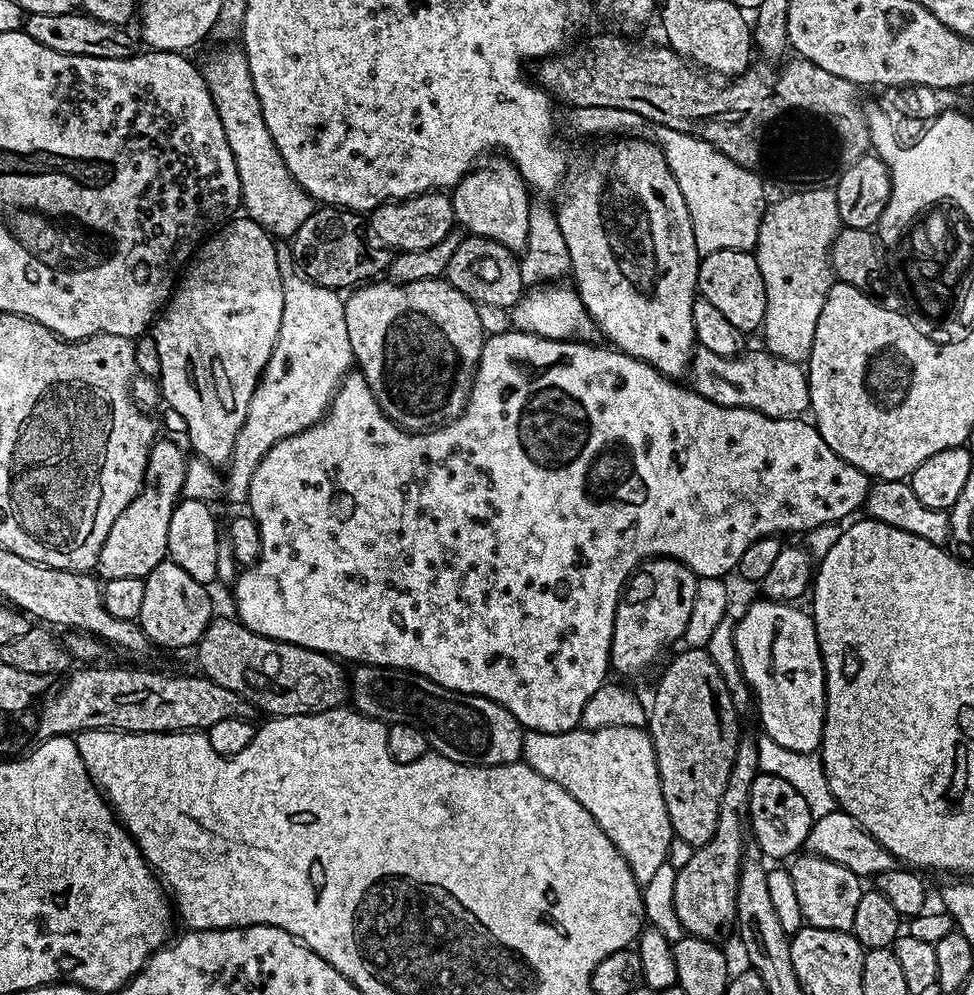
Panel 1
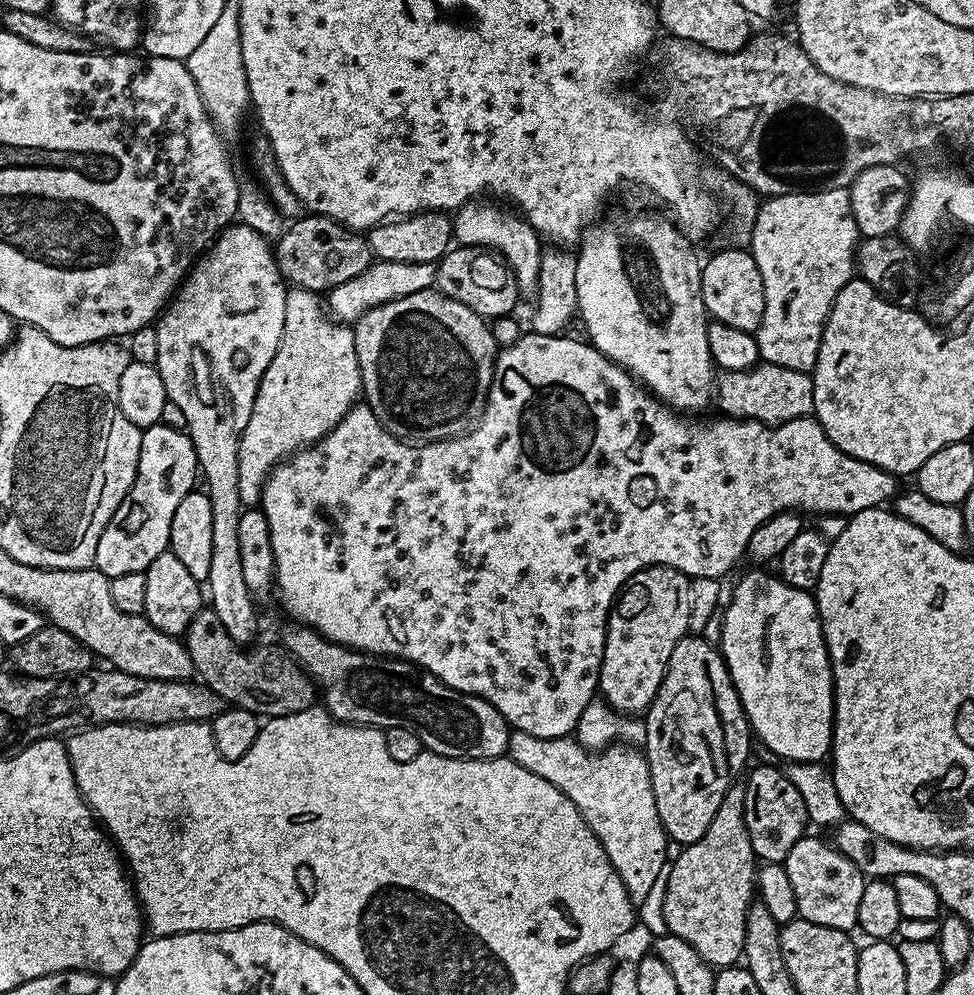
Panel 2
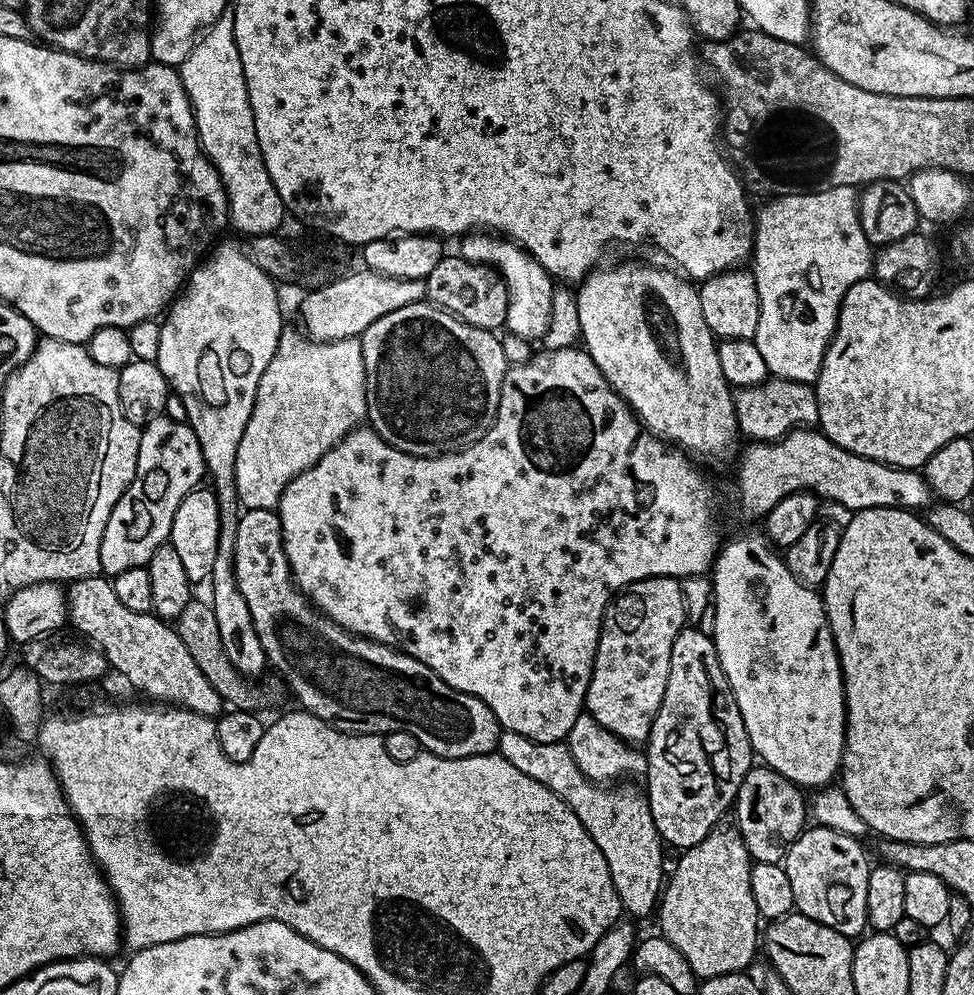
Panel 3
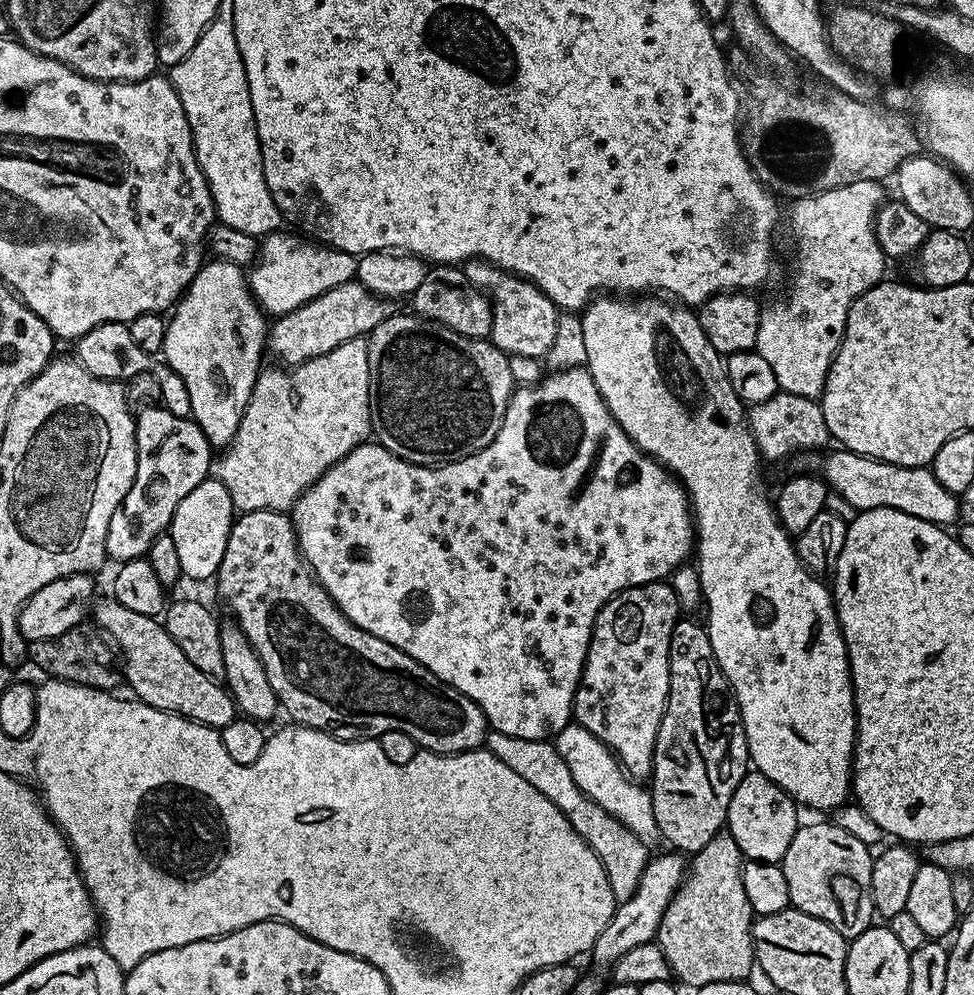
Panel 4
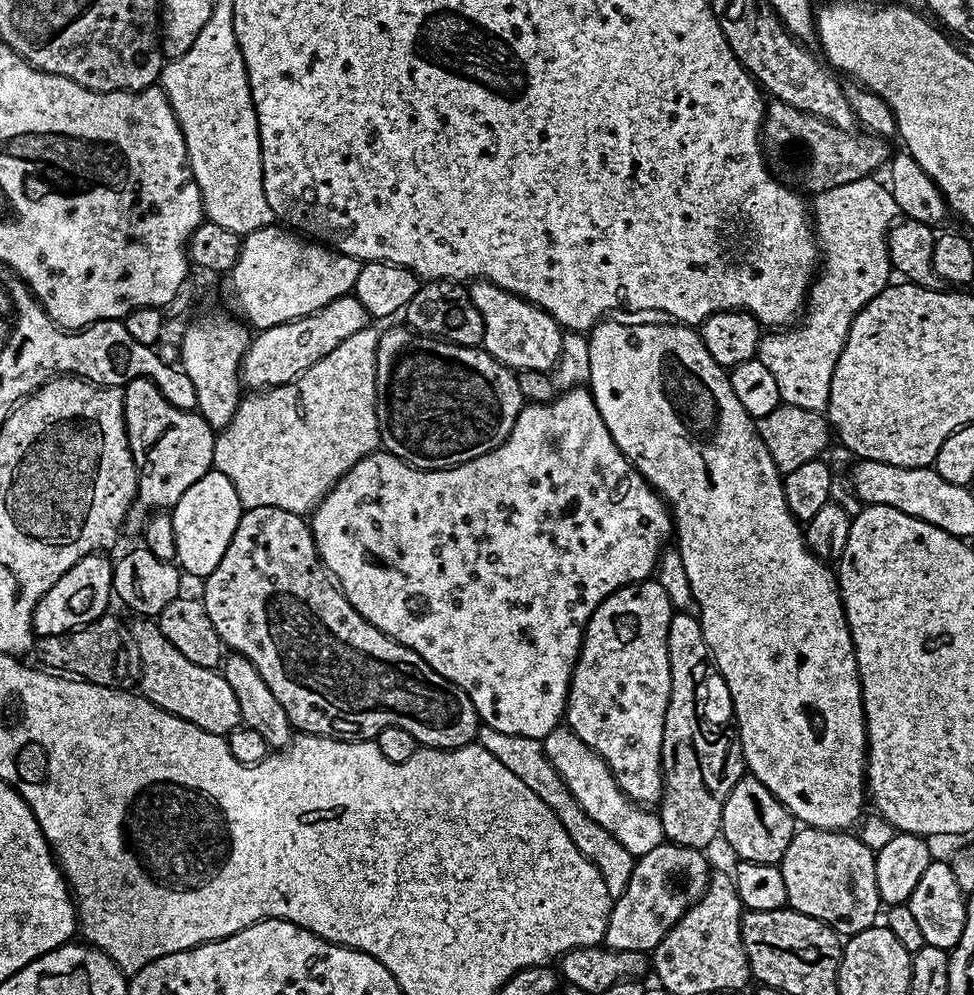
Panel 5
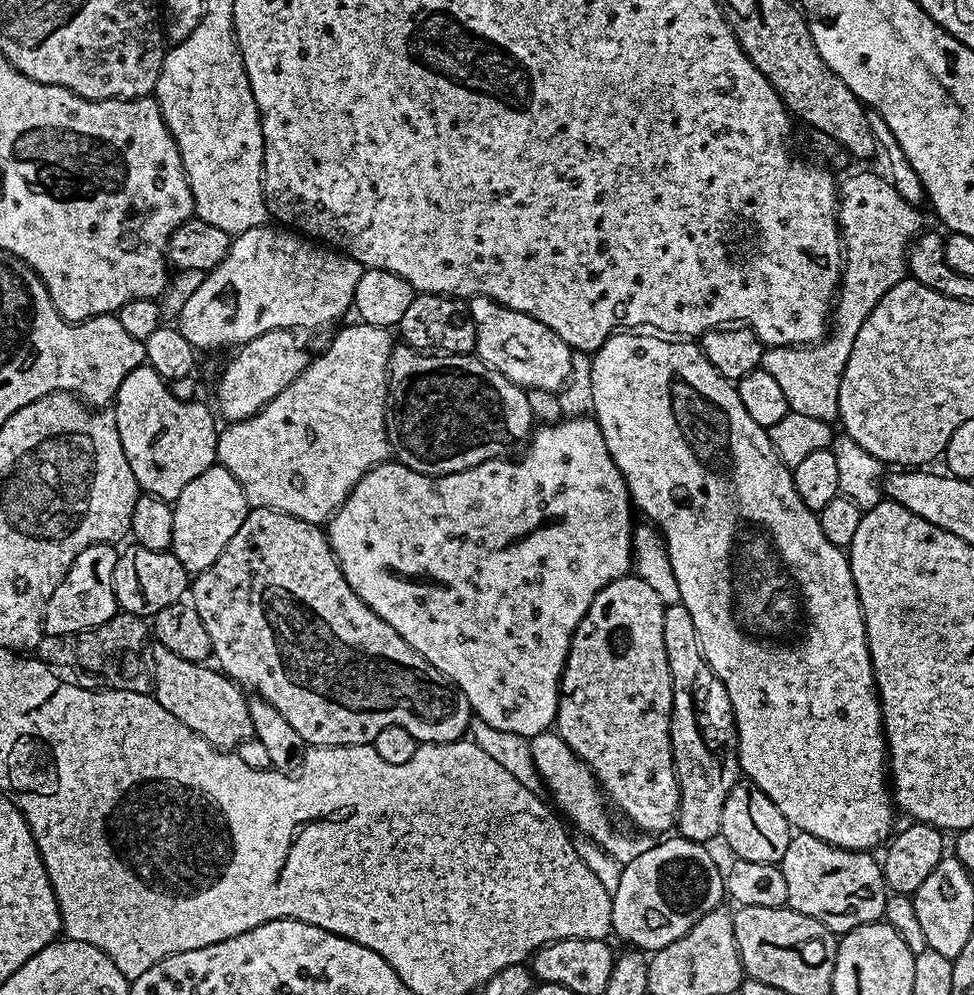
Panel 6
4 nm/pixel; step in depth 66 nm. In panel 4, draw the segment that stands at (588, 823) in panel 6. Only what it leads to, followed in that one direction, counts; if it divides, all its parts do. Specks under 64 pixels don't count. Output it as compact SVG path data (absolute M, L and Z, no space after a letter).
M568 723L555 736L554 743L562 762L566 762L570 769L570 778L578 782L578 790L582 790L582 794L586 794L595 804L602 806L602 810L618 818L618 822L622 822L626 828L631 828L642 843L652 846L655 845L655 840L661 839L658 822L654 818L651 791L643 783L633 780L620 767L616 753L609 750L601 740L594 738L594 734L586 730L586 726Z

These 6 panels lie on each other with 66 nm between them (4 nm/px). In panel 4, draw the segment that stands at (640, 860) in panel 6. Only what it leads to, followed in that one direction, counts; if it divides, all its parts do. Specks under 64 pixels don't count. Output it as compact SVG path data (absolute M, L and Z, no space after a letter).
M668 850L665 856L653 855L649 859L646 870L638 882L638 890L634 890L634 898L619 905L611 922L598 934L590 953L592 964L598 971L607 973L629 950L639 944L651 944L656 939L656 931L662 922L662 914L666 914L666 906L674 898L686 875L686 860L683 855Z

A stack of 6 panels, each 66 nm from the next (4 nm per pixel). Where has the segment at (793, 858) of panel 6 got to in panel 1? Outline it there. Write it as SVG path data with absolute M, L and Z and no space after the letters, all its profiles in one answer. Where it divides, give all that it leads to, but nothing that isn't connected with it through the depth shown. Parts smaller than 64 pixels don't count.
M811 854L797 855L791 861L790 871L794 878L798 906L802 906L805 921L813 928L851 932L862 891L861 877L846 870L846 866L838 866L838 862L830 862L826 858Z

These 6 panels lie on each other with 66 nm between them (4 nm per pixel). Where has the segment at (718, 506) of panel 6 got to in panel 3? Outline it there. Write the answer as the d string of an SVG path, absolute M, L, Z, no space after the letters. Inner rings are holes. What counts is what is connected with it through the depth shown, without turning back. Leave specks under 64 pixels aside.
M620 264L617 268L597 267L588 273L579 285L580 292L575 293L578 306L578 319L581 322L580 340L588 357L602 370L606 382L612 385L612 389L628 403L629 408L636 414L636 419L652 435L660 437L661 440L683 450L689 457L697 458L701 456L704 460L724 460L732 451L735 453L736 436L740 432L740 427L736 421L736 411L732 401L734 392L726 382L722 374L722 365L718 363L718 343L717 337L712 335L710 326L702 318L702 302L697 285L693 281L685 278L679 271L668 268L655 268L652 264ZM759 531L748 532L745 536L740 536L737 540L732 540L723 545L716 553L716 562L710 569L710 579L712 582L712 607L710 609L710 635L716 644L718 668L724 671L724 676L728 679L728 688L732 691L732 696L736 699L736 708L740 711L740 720L744 723L744 732L748 735L748 740L752 743L752 748L761 756L763 763L769 768L773 768L782 778L800 785L801 789L819 790L831 785L837 779L840 771L840 759L844 753L844 679L840 669L840 659L838 650L834 642L834 634L830 630L828 615L824 609L824 597L815 588L802 586L794 574L784 565L783 555L774 547L771 540Z

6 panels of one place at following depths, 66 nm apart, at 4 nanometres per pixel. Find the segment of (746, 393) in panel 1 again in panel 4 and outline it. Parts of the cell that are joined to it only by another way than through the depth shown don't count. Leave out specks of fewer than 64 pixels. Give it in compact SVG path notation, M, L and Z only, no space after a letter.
M779 391L766 402L751 405L747 411L752 437L765 460L780 460L800 450L814 450L831 441L819 401Z

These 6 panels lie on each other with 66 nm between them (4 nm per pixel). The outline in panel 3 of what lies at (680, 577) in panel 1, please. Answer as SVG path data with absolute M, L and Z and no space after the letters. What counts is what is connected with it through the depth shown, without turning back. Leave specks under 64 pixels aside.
M651 576L645 580L639 580L633 584L629 584L619 594L612 597L612 602L604 611L604 625L600 627L600 637L598 638L598 650L594 654L594 670L590 674L590 686L586 690L586 698L584 699L584 707L587 715L594 718L594 722L598 722L598 726L602 726L606 730L610 730L610 734L614 734L619 740L626 740L633 746L640 746L647 741L654 718L660 709L662 702L662 694L666 694L666 678L670 674L670 650L674 650L674 638L678 638L678 634L686 627L686 605L684 602L684 586L677 577L674 576Z

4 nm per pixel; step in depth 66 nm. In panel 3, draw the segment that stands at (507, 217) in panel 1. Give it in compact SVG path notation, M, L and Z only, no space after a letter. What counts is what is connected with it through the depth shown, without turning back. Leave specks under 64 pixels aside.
M477 230L465 235L459 244L458 254L463 260L469 260L471 264L477 266L487 266L504 279L504 285L508 291L507 331L529 342L543 341L551 318L553 277L549 276L544 267L520 245L512 243L507 238L501 238L499 235Z

